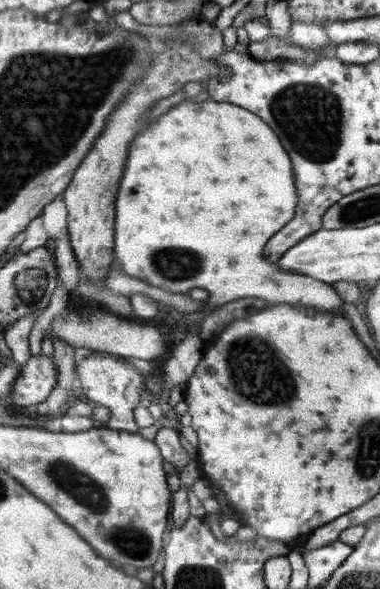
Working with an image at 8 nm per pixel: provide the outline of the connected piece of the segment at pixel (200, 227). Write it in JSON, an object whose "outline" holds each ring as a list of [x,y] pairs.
{"outline":[[[183,100],[177,107],[159,115],[131,141],[116,193],[115,264],[124,273],[165,291],[188,294],[191,289],[199,288],[209,292],[207,311],[184,315],[187,331],[193,331],[193,325],[217,307],[247,297],[345,316],[344,302],[332,285],[297,273],[285,273],[277,269],[277,264],[265,261],[263,247],[267,239],[291,221],[296,210],[297,191],[291,159],[279,143],[279,137],[275,137],[271,127],[258,115],[238,105],[215,100],[213,103],[219,111],[209,115],[195,102]]]}

